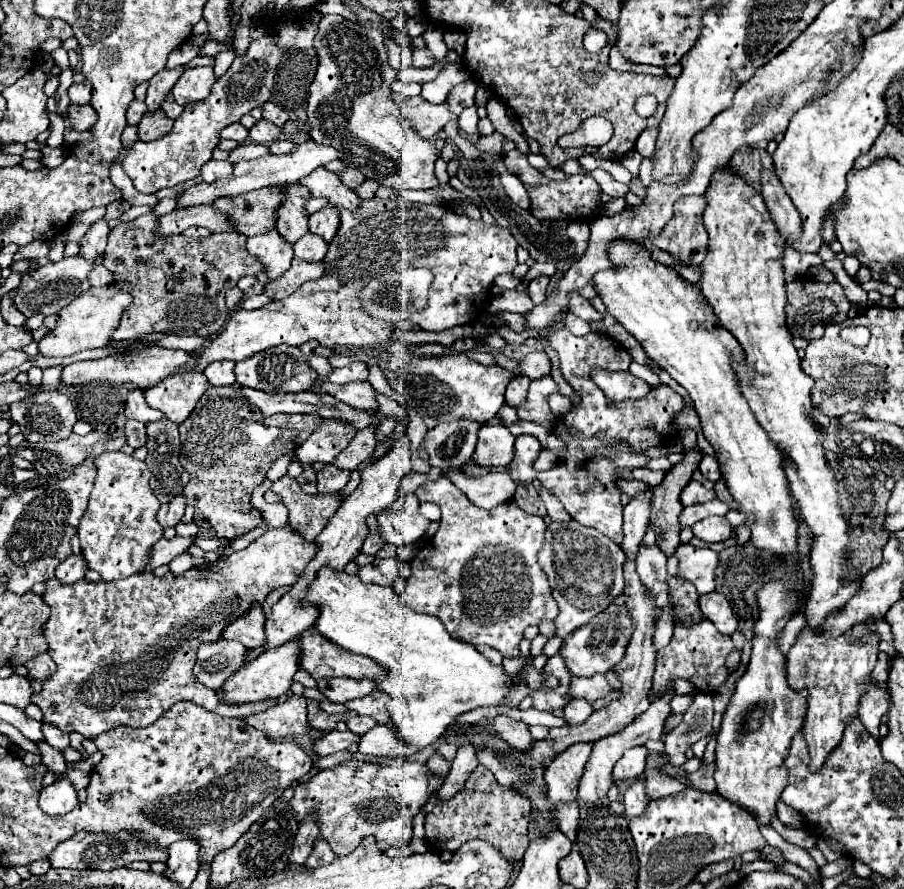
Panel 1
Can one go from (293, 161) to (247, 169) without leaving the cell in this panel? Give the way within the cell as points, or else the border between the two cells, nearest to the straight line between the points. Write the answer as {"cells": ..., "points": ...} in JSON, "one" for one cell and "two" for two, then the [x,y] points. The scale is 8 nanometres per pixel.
{"cells":"one","points":[[270,165]]}

